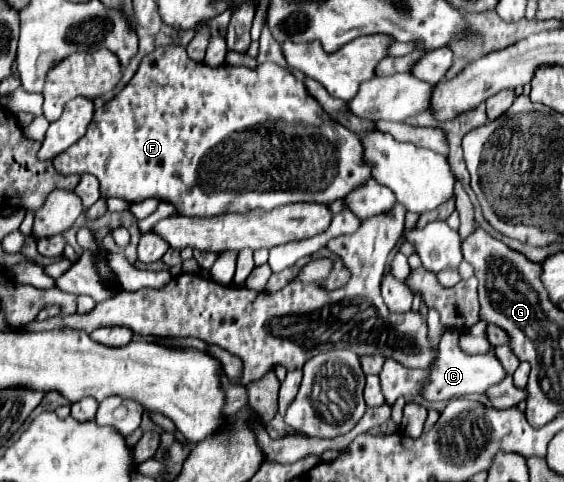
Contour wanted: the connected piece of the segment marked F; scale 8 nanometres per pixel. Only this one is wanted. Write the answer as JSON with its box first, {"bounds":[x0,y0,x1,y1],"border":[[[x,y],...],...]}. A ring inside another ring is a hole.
{"bounds":[53,47,371,217],"border":[[[157,47],[153,53],[143,57],[137,73],[133,79],[125,85],[125,89],[115,95],[111,101],[107,101],[101,109],[95,111],[93,121],[89,123],[89,129],[83,139],[79,139],[75,145],[65,149],[53,159],[55,171],[63,175],[73,173],[91,173],[101,183],[101,197],[119,197],[129,203],[137,203],[149,197],[155,197],[159,201],[169,201],[177,207],[181,215],[189,217],[213,217],[219,213],[243,213],[251,211],[255,207],[259,209],[275,209],[289,203],[331,203],[337,199],[345,199],[347,193],[357,189],[359,185],[365,185],[371,179],[371,163],[363,157],[363,145],[355,133],[351,133],[347,127],[335,123],[329,119],[329,115],[323,111],[323,107],[317,103],[313,95],[307,93],[301,81],[297,81],[289,71],[275,63],[263,63],[257,67],[257,71],[251,71],[243,65],[219,65],[209,67],[205,63],[197,63],[189,59],[185,47]]]}

